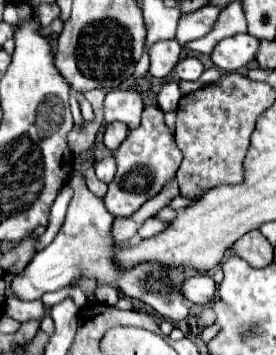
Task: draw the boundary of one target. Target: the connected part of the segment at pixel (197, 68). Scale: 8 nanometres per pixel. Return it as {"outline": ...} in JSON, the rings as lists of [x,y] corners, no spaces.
{"outline":[[[185,57],[185,59],[181,59],[177,63],[175,73],[177,73],[177,77],[181,81],[197,81],[201,77],[201,73],[203,73],[203,65],[195,57]]]}

